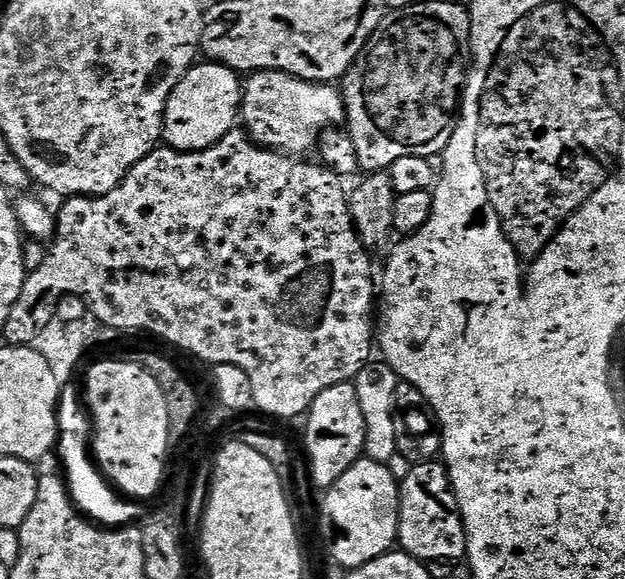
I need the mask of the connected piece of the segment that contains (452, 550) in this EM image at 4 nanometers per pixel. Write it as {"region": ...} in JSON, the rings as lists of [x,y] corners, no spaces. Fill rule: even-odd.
{"region":[[[443,463],[413,464],[410,474],[400,486],[399,547],[418,561],[460,562],[468,555],[466,530],[460,517],[460,507],[452,492],[448,469]]]}

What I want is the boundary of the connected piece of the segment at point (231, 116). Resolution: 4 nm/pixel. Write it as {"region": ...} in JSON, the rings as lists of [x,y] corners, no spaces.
{"region":[[[197,62],[174,86],[164,111],[163,143],[180,152],[206,150],[237,127],[242,112],[242,80],[226,65]]]}

